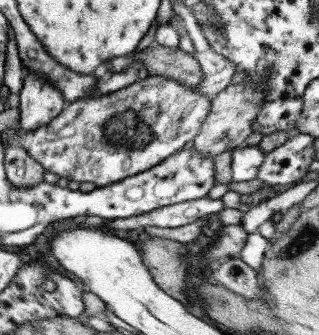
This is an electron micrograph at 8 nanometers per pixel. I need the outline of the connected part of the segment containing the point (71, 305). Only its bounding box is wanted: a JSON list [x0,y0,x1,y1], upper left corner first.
[41,273,84,318]

